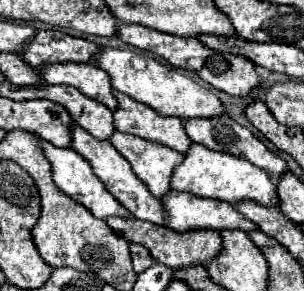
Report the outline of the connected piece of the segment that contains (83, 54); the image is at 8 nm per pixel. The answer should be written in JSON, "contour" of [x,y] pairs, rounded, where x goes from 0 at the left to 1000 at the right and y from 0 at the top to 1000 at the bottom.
{"contour":[[[132,103],[86,158],[72,199],[112,234],[138,234],[151,220],[296,213],[322,179],[329,158],[276,131],[243,131],[191,103]]]}

